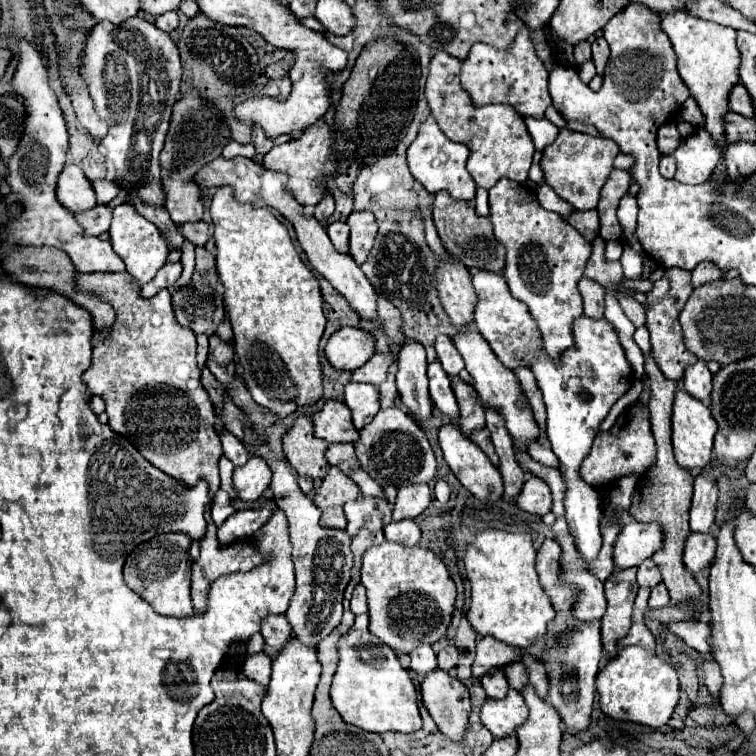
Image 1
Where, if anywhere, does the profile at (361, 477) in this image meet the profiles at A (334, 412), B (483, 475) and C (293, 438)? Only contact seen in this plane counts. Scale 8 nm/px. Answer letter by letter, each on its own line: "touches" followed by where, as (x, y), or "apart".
A: touches (342, 442)
B: apart
C: touches (324, 455)

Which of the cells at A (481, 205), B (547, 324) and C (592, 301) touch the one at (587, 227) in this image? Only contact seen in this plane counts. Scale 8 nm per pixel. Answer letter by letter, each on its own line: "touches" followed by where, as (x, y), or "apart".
A: apart
B: touches (576, 230)
C: apart

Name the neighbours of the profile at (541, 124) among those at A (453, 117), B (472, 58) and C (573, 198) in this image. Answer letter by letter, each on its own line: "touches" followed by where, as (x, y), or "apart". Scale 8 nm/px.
A: touches (529, 133)
B: touches (533, 116)
C: touches (553, 141)

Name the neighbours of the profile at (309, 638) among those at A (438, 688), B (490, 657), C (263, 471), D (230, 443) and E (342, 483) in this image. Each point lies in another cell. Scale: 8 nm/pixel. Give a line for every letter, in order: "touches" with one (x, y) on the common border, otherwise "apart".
A: apart
B: apart
C: touches (268, 467)
D: touches (245, 448)
E: touches (320, 516)

